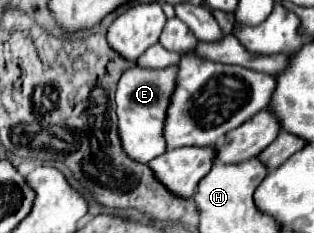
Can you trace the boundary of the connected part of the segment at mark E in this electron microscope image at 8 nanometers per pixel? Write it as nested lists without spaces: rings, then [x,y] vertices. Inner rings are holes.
[[[134,65],[132,69],[128,69],[122,79],[118,81],[118,89],[116,89],[116,115],[118,115],[118,137],[122,141],[122,149],[124,153],[138,163],[150,163],[154,157],[158,157],[160,153],[166,151],[166,143],[162,141],[162,121],[166,115],[166,105],[170,103],[170,93],[174,89],[174,73],[178,71],[178,67],[174,69],[162,69],[162,71],[152,71],[152,69],[138,69],[138,65]]]

